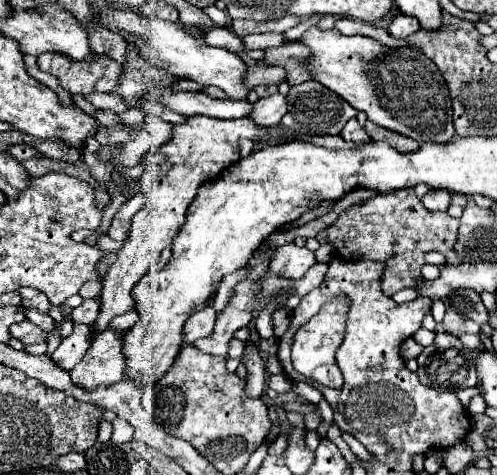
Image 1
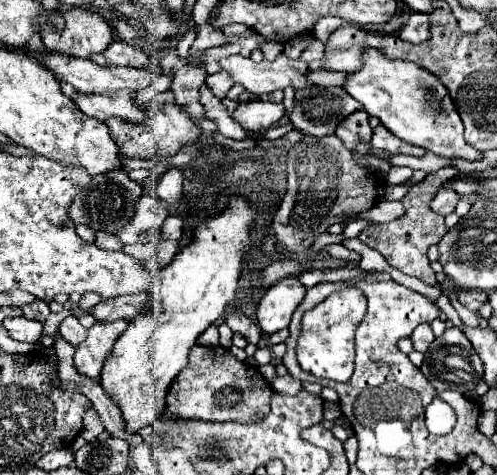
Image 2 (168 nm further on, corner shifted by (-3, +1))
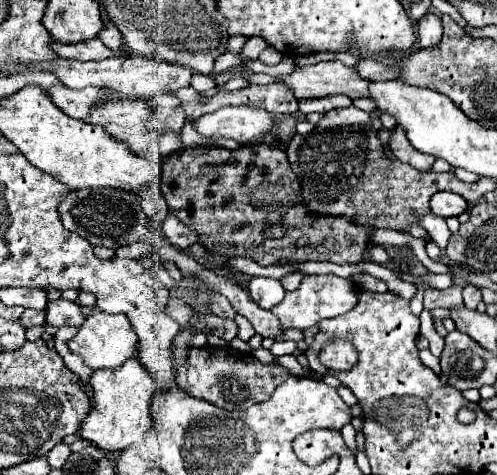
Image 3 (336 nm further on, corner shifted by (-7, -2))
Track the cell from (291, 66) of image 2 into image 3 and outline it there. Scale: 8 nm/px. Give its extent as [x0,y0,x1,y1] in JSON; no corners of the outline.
[280,60,368,98]

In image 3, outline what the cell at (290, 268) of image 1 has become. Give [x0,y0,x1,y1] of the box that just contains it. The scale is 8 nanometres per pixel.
[248,278,284,308]

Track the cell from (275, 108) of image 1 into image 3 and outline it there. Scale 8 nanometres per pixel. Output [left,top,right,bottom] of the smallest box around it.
[194,106,274,146]

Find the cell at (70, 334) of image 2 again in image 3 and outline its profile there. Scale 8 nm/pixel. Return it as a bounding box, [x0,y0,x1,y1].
[46,300,86,328]

